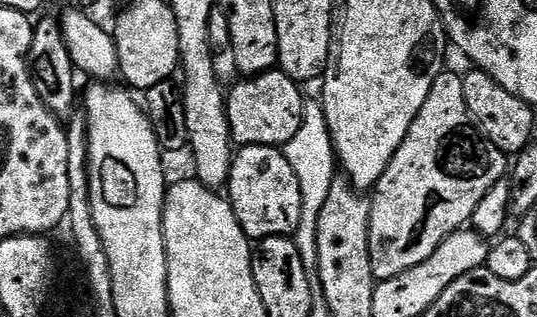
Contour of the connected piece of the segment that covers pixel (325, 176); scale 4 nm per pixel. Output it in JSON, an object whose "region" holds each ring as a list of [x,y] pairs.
{"region":[[[306,97],[303,108],[303,124],[295,136],[283,148],[283,153],[291,168],[295,168],[295,176],[299,180],[299,188],[303,196],[301,223],[295,235],[295,241],[306,270],[313,272],[317,268],[317,221],[319,208],[323,208],[323,200],[327,200],[327,192],[331,192],[333,179],[338,177],[339,163],[333,153],[333,137],[327,128],[325,113],[316,97]]]}

